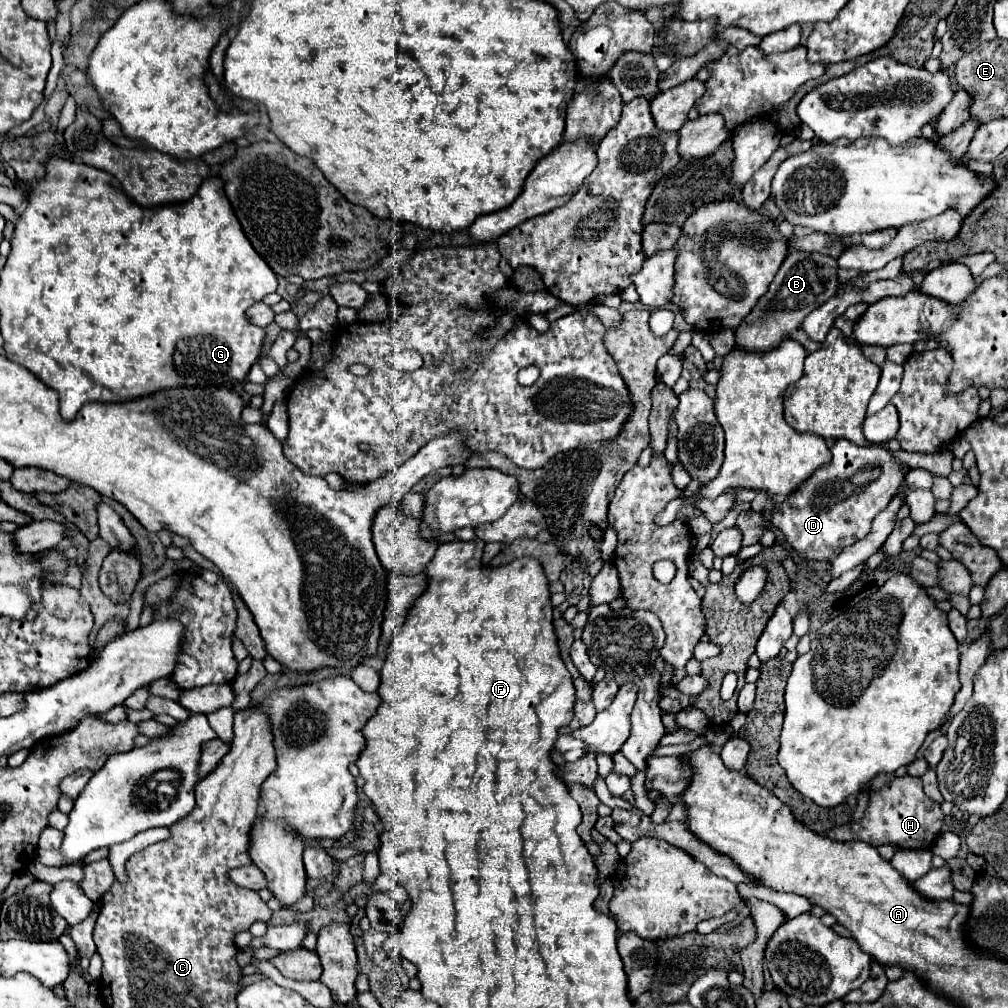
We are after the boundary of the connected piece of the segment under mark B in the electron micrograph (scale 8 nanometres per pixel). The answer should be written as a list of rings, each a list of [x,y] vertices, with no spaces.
[[[791,252],[783,260],[775,280],[769,284],[767,294],[759,298],[755,308],[743,318],[735,332],[735,346],[745,352],[769,352],[777,348],[789,334],[801,326],[803,318],[835,296],[839,288],[837,280],[837,260],[823,254],[809,254],[809,252]]]

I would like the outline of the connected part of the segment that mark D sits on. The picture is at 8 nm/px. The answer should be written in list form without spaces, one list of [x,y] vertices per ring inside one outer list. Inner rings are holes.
[[[837,440],[831,454],[833,460],[827,472],[825,468],[817,470],[803,488],[795,490],[773,510],[773,526],[785,534],[785,540],[803,560],[829,562],[843,548],[861,540],[869,532],[873,518],[891,502],[903,474],[909,472],[907,466],[891,458],[885,446],[855,446],[853,442]]]

